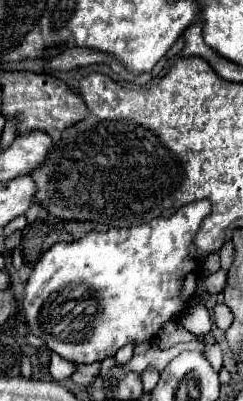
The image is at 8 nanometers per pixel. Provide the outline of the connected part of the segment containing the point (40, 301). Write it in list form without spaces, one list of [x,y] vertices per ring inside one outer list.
[[[199,200],[181,206],[169,218],[155,218],[147,224],[131,228],[89,232],[79,240],[51,246],[39,264],[35,264],[23,292],[23,308],[31,334],[45,340],[53,352],[75,364],[101,362],[129,342],[153,342],[159,330],[177,318],[195,294],[201,262],[189,256],[189,246],[193,244],[195,232],[209,212],[211,202]]]

